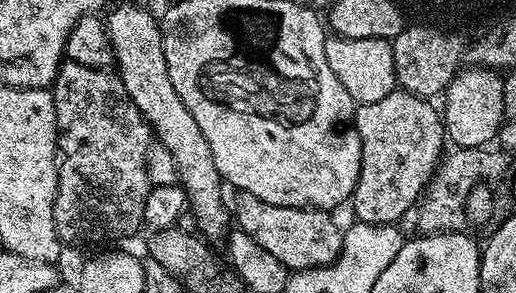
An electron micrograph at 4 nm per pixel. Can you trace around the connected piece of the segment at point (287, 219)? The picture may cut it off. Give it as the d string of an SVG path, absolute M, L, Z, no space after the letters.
M236 191L236 207L234 203L234 223L239 230L246 233L246 237L254 237L262 249L266 249L273 257L278 257L282 265L289 272L305 271L311 267L325 267L330 265L340 255L344 244L344 231L331 218L329 212L321 211L315 207L283 207L282 205L270 205L270 201L262 201L262 197L254 197L254 193Z

